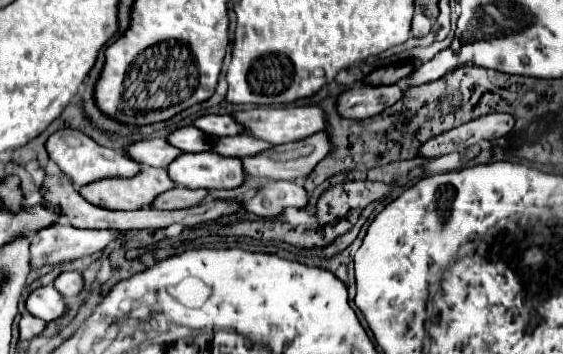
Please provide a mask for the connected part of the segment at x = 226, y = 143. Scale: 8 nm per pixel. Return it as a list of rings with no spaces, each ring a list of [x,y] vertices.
[[[238,134],[238,136],[230,136],[230,138],[218,138],[218,146],[214,146],[212,152],[226,154],[226,156],[232,156],[232,158],[244,158],[244,156],[250,156],[250,154],[258,154],[258,152],[270,148],[270,146],[272,144],[268,144],[268,142],[258,142],[252,136]]]

